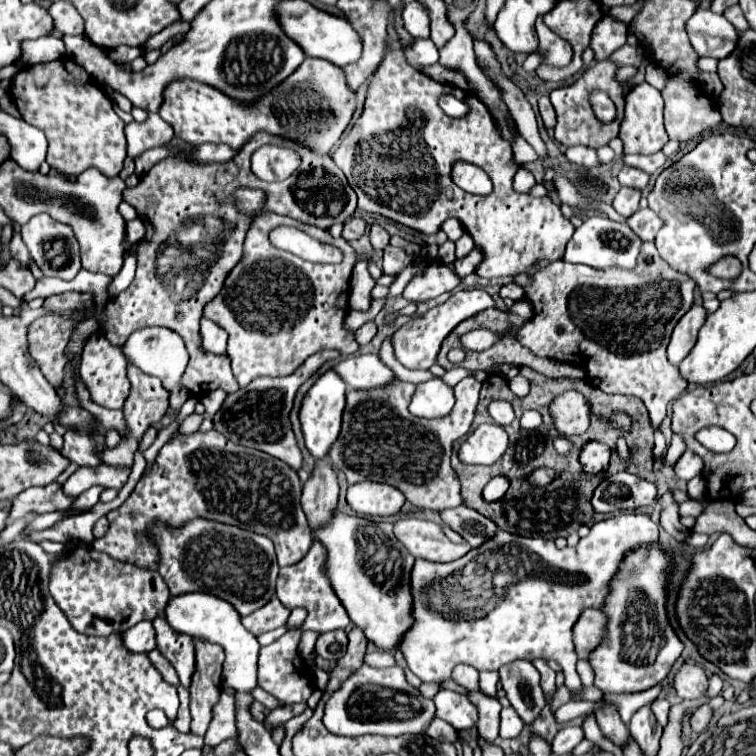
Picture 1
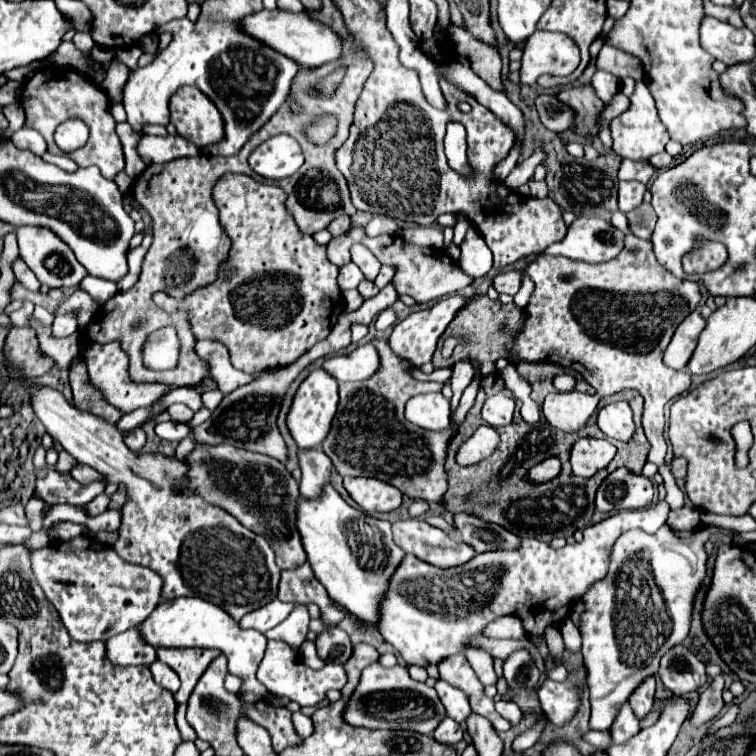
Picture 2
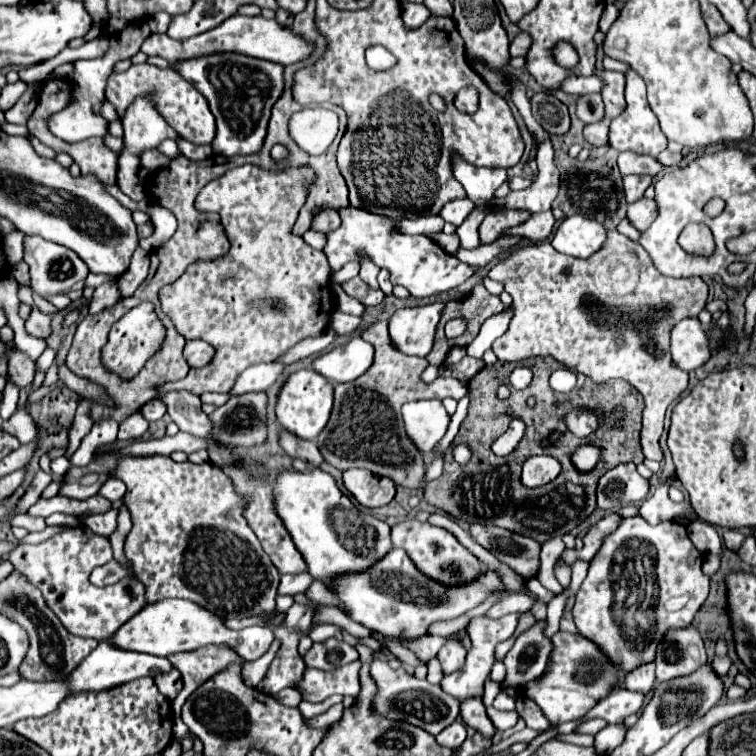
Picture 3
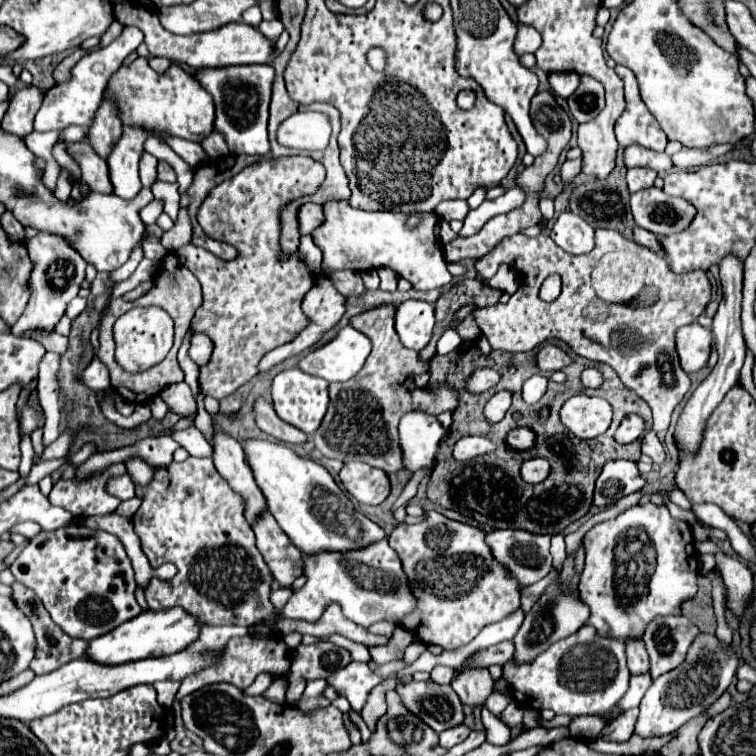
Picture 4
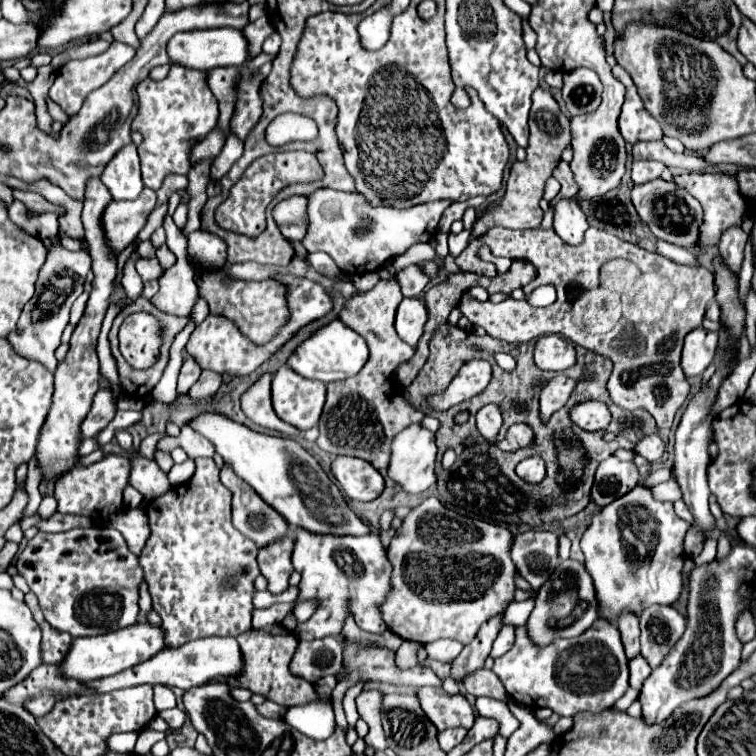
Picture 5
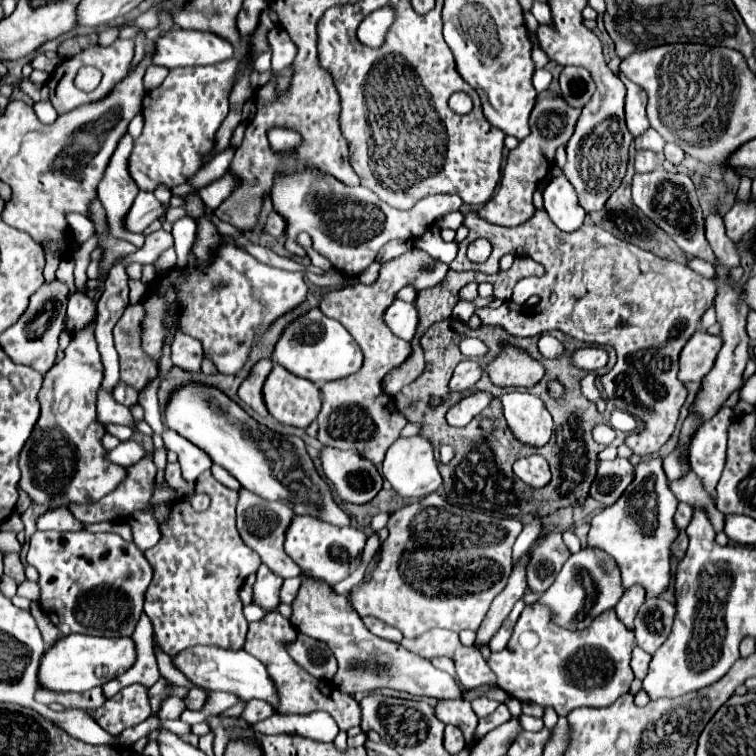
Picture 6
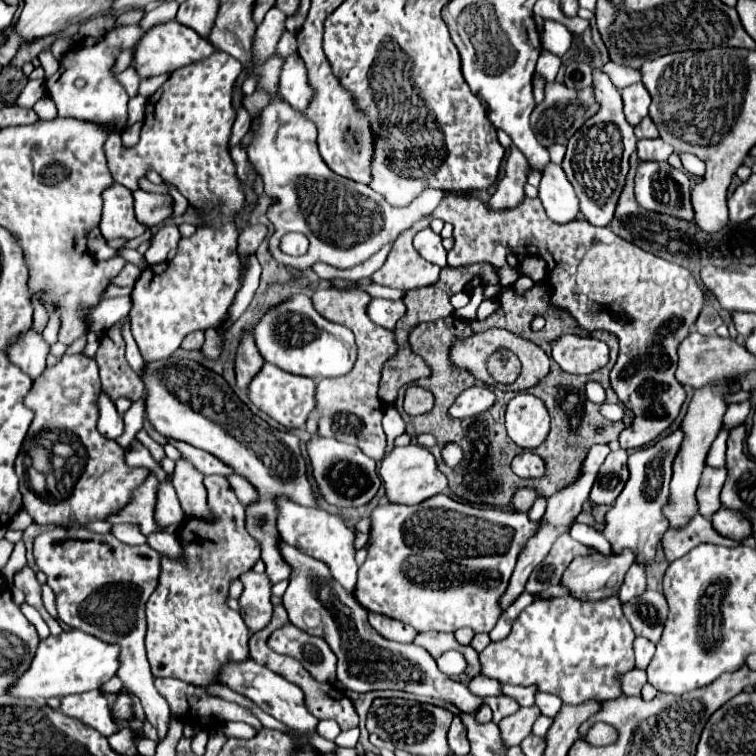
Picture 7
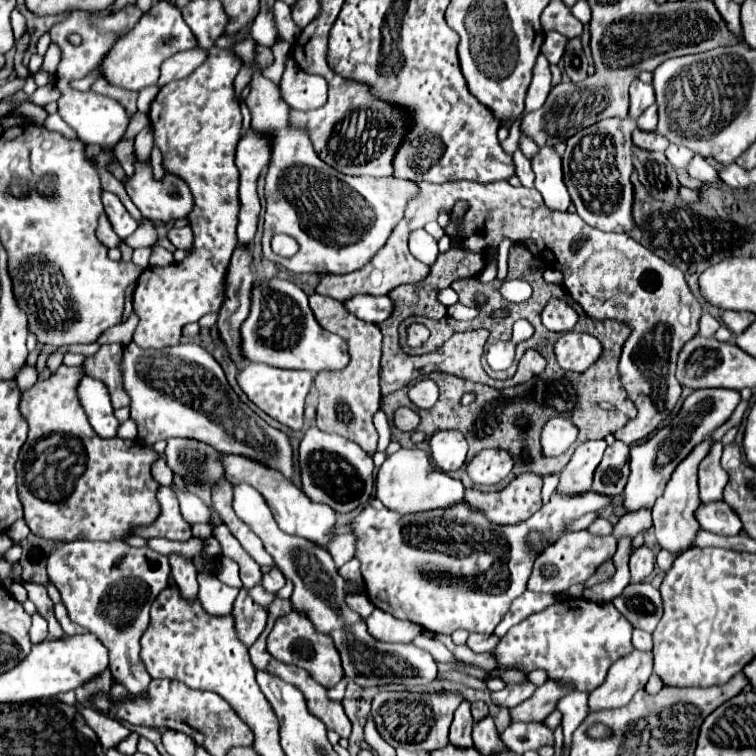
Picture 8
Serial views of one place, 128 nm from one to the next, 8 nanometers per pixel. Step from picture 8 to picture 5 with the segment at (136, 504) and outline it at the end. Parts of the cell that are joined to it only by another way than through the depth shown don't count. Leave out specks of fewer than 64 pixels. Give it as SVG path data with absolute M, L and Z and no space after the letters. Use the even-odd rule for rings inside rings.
M90 178L86 182L86 196L84 196L84 210L82 210L82 224L86 230L86 240L90 244L90 256L92 256L92 272L94 272L94 282L92 282L92 292L86 302L86 312L82 320L78 322L72 340L70 340L70 350L64 362L58 364L54 372L54 396L52 396L52 408L48 412L46 424L42 426L42 434L38 440L36 456L42 464L44 478L50 476L62 476L74 468L76 462L76 450L78 450L78 426L86 418L86 412L92 406L92 398L98 392L98 380L100 380L100 366L98 366L98 356L96 356L96 338L104 320L104 314L108 310L108 298L112 294L112 282L116 278L116 258L110 256L110 248L106 248L106 240L102 236L102 208L112 200L108 188L102 184L100 178Z

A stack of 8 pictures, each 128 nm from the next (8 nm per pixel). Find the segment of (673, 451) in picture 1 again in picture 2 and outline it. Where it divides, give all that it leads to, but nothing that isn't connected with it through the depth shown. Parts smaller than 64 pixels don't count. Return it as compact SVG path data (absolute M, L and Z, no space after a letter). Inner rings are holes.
M666 460L664 464L660 464L658 474L660 474L662 480L664 480L666 502L668 502L670 510L682 508L682 506L684 506L684 494L682 494L682 490L680 490L680 488L676 486L676 482L674 482L674 476L672 476L672 472L670 472L670 460Z

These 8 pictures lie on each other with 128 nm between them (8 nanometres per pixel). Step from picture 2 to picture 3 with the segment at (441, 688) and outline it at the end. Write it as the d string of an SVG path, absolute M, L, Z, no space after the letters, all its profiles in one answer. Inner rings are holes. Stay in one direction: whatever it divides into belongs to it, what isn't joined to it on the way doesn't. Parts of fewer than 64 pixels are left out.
M493 595L484 603L480 604L480 606L477 606L470 611L470 613L475 615L470 622L468 622L466 628L468 628L468 636L472 638L472 650L470 650L468 656L466 656L466 664L464 664L462 672L454 672L454 674L450 674L450 676L444 676L442 682L440 682L442 690L448 692L450 696L454 696L458 702L464 702L464 700L476 698L476 696L482 698L482 694L484 694L484 680L486 680L486 676L490 674L492 664L496 662L496 660L494 660L495 647L500 640L512 637L516 626L518 625L520 617L520 614L518 613L509 614L499 619L486 617L486 613L491 607L491 599L502 599L502 595Z

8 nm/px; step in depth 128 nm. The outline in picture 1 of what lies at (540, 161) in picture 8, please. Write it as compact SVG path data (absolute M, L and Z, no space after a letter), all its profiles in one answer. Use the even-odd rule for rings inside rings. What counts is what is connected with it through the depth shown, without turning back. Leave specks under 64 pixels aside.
M594 216L584 220L584 224L580 228L576 228L574 236L570 238L568 246L566 246L566 254L564 260L566 262L574 262L574 264L586 264L592 268L608 268L608 266L622 266L622 268L634 268L636 266L636 258L640 254L642 248L642 240L630 230L630 226L626 222L614 222L610 218L604 216Z

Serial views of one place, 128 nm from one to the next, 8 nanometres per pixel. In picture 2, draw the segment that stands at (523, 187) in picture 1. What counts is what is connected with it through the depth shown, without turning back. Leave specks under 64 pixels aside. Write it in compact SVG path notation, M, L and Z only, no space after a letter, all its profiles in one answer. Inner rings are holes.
M536 150L528 160L522 160L522 162L520 162L520 164L506 176L504 184L506 184L508 188L516 190L518 186L530 182L530 180L532 180L532 174L534 174L534 168L536 168L544 158L546 158L544 150Z

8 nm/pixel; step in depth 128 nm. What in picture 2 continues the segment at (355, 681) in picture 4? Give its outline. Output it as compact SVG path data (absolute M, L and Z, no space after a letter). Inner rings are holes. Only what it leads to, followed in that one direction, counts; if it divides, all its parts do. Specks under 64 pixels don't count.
M270 640L266 646L266 656L258 668L258 680L274 696L284 696L292 702L298 702L300 706L316 706L320 700L326 698L326 692L330 688L342 690L342 684L346 684L346 673L343 665L334 662L326 664L319 670L312 670L306 664L298 662L298 652L290 648L286 642Z

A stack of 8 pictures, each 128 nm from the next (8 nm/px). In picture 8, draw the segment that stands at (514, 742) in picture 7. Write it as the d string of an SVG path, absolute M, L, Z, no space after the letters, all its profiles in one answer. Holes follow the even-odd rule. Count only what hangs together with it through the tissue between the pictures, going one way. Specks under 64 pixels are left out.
M550 680L536 688L534 696L518 704L510 710L512 722L542 722L554 708L558 698L562 698L564 692L558 692L558 684L550 684Z

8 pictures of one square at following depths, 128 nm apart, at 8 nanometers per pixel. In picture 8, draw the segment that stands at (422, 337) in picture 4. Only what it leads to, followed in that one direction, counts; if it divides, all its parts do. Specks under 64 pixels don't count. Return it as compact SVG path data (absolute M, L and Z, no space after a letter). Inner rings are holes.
M354 296L344 304L350 312L354 312L354 316L374 324L382 324L394 312L394 302L390 296Z

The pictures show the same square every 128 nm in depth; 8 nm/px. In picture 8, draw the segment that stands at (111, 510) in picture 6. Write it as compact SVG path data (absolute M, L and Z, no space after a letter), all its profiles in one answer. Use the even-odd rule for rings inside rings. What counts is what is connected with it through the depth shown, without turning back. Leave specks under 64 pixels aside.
M162 486L156 492L158 504L160 504L160 514L158 518L148 524L148 526L134 526L132 534L134 536L142 536L142 538L168 538L168 540L178 540L178 542L186 542L192 538L192 530L190 524L180 516L180 508L178 508L178 498L176 494L168 488Z

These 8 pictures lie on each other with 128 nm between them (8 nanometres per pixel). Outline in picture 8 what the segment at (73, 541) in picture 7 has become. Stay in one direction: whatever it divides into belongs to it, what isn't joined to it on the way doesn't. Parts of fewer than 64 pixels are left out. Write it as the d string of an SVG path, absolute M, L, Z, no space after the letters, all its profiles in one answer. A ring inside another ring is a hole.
M90 540L58 542L54 546L54 550L48 554L48 578L60 590L62 604L66 606L70 620L88 628L108 648L110 672L118 680L118 684L122 684L132 696L148 698L146 688L152 678L140 660L140 638L150 622L148 612L150 612L152 600L158 596L160 590L164 590L168 586L168 580L170 580L170 564L168 564L166 556L150 550L148 546L134 548L120 540L114 540L114 542L90 542Z

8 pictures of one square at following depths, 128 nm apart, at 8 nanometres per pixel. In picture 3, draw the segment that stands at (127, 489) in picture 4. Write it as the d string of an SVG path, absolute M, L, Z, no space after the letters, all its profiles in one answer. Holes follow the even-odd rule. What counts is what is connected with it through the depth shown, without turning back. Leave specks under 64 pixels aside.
M108 480L108 482L102 486L100 494L102 494L104 498L110 498L110 502L116 502L116 500L120 500L120 496L126 494L126 486L122 484L122 480ZM116 492L120 492L120 494L116 494ZM112 494L114 494L114 498L112 498ZM116 496L118 496L118 498L116 498Z

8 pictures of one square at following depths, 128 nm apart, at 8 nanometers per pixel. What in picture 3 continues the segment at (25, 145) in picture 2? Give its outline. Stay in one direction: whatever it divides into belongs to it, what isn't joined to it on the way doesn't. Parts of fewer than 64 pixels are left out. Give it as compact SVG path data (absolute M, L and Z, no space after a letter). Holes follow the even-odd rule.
M28 134L28 140L30 140L30 144L34 146L34 150L40 154L40 156L46 156L46 158L56 158L56 152L52 150L52 148L48 148L48 146L44 146L36 136L32 136L32 134Z

